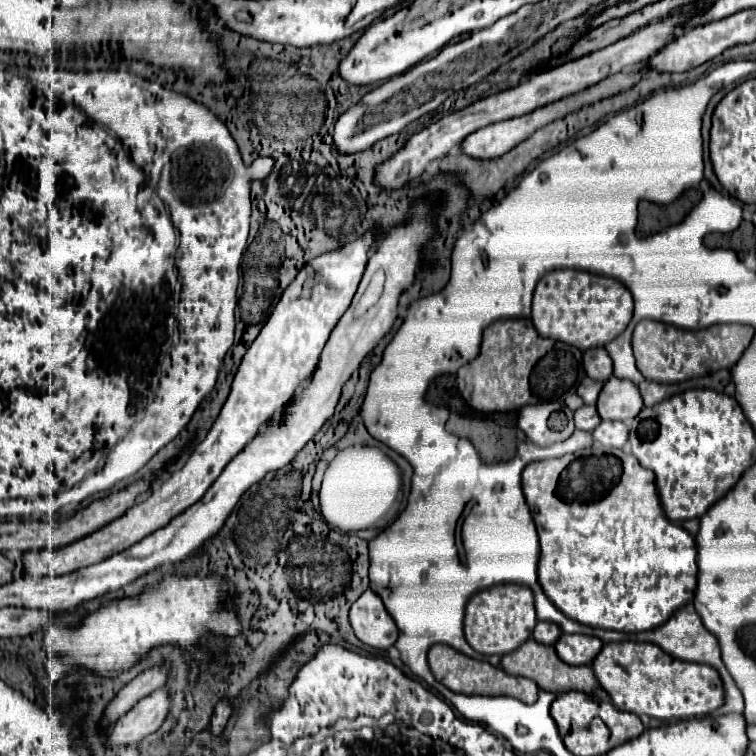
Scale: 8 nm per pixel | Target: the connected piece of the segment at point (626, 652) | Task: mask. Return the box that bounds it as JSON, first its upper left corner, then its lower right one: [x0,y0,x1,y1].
[593,642,725,720]

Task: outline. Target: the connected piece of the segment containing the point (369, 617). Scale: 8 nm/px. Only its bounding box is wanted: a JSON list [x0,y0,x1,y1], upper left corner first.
[349,590,399,650]

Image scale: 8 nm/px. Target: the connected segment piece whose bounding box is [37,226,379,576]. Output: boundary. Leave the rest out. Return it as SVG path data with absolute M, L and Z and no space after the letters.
M379 226L371 228L367 236L361 236L355 242L343 244L331 252L325 252L313 260L309 260L297 274L297 278L285 288L279 302L275 304L271 316L263 324L259 336L245 352L241 366L231 384L231 392L227 402L223 404L219 416L215 418L211 430L205 440L199 442L189 458L181 462L167 480L151 492L151 496L129 508L123 516L115 518L107 526L95 530L93 534L57 548L57 550L39 550L37 552L37 568L45 576L61 576L91 564L97 564L109 558L115 552L121 552L147 534L155 532L169 524L173 516L195 504L207 488L215 482L221 470L237 456L265 426L265 422L283 408L287 400L293 398L295 390L311 378L319 364L319 354L347 306L351 304L353 294L357 292L359 280L363 276L363 268L367 266L371 246L375 244L375 236L379 236Z

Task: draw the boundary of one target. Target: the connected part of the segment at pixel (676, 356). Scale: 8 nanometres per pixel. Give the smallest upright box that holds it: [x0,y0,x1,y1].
[633,320,753,384]

